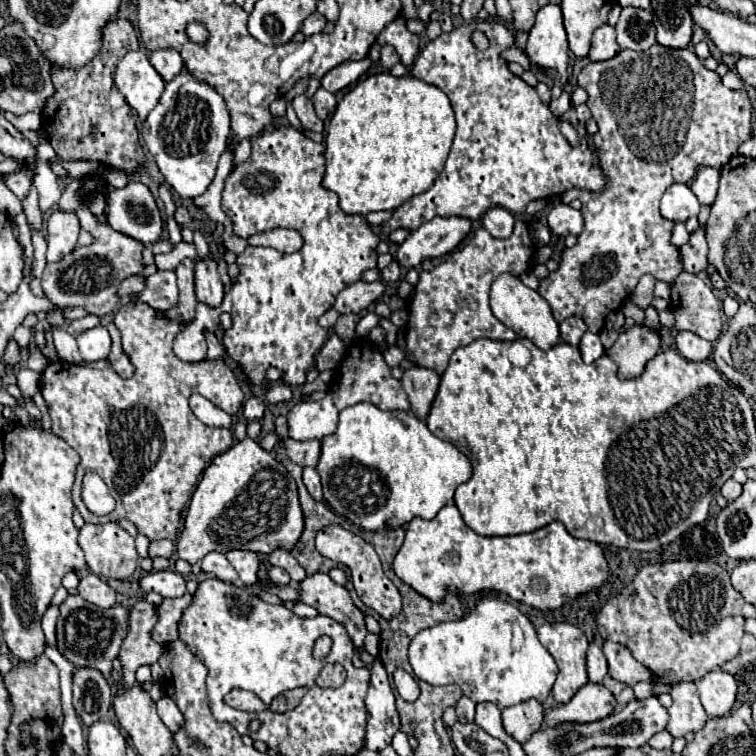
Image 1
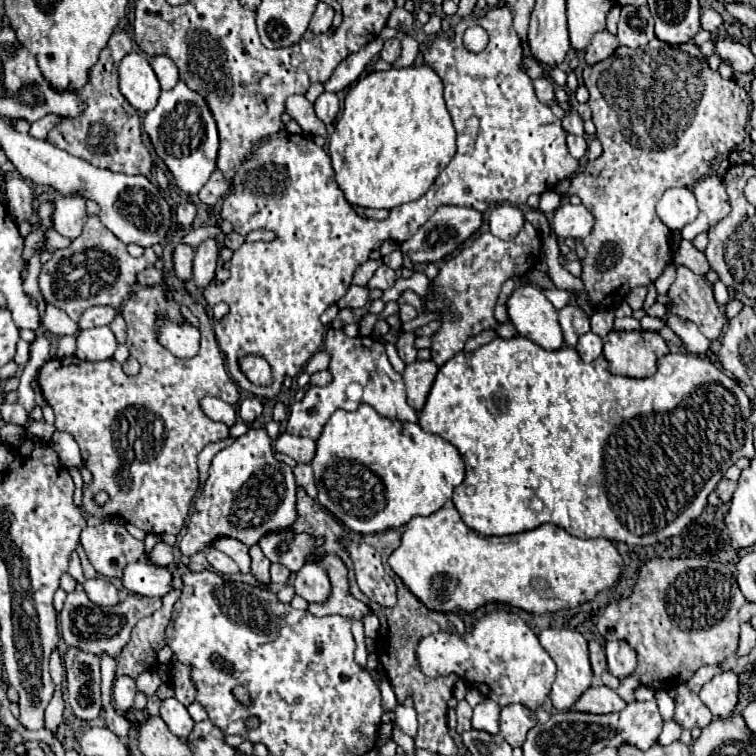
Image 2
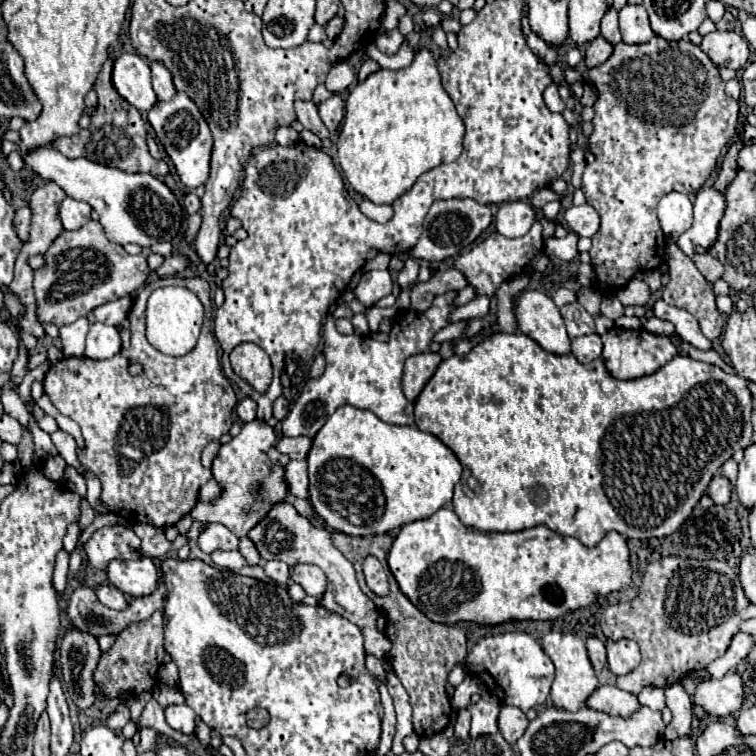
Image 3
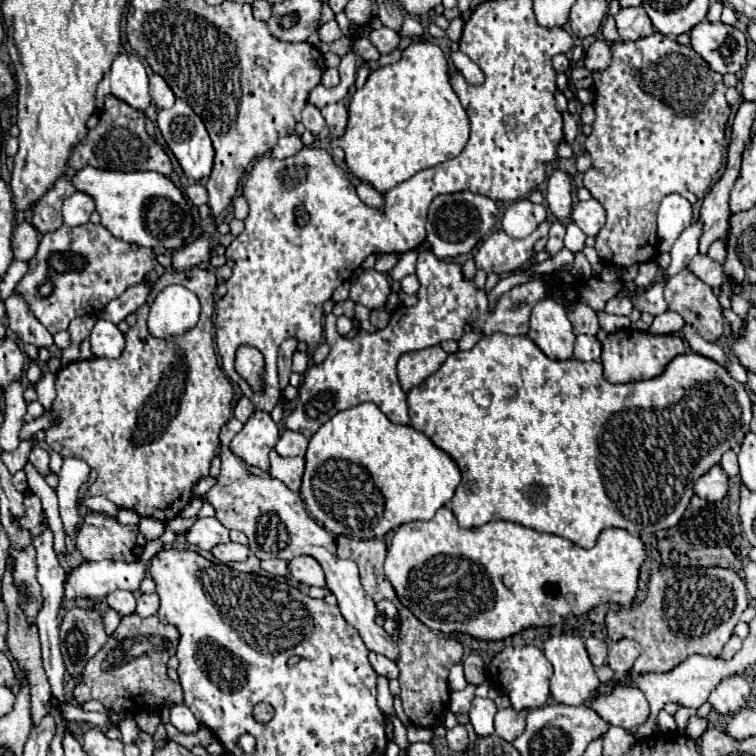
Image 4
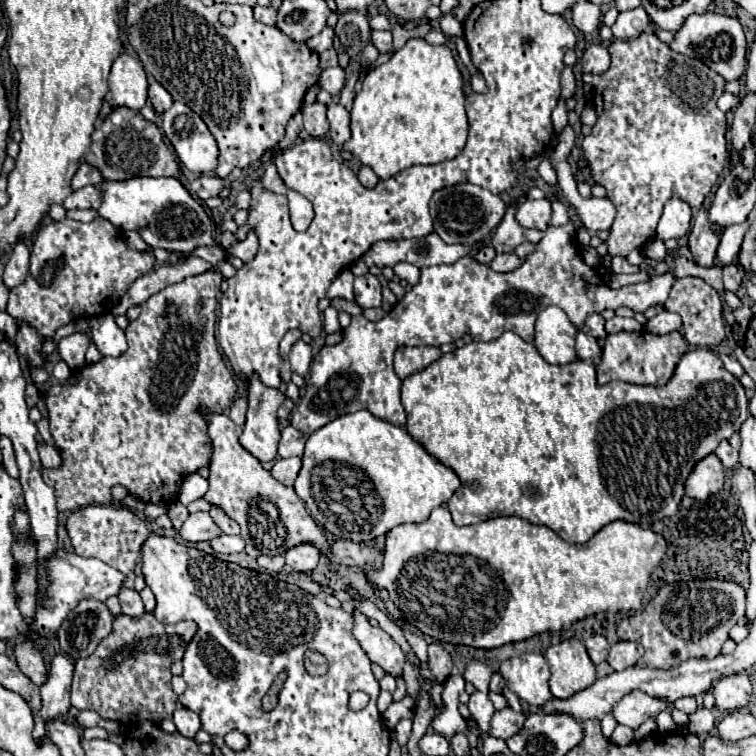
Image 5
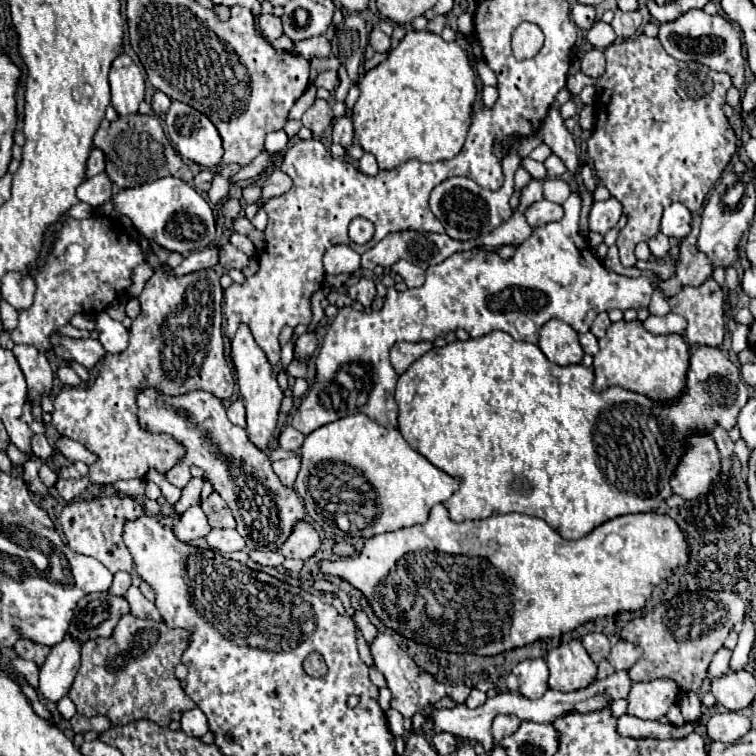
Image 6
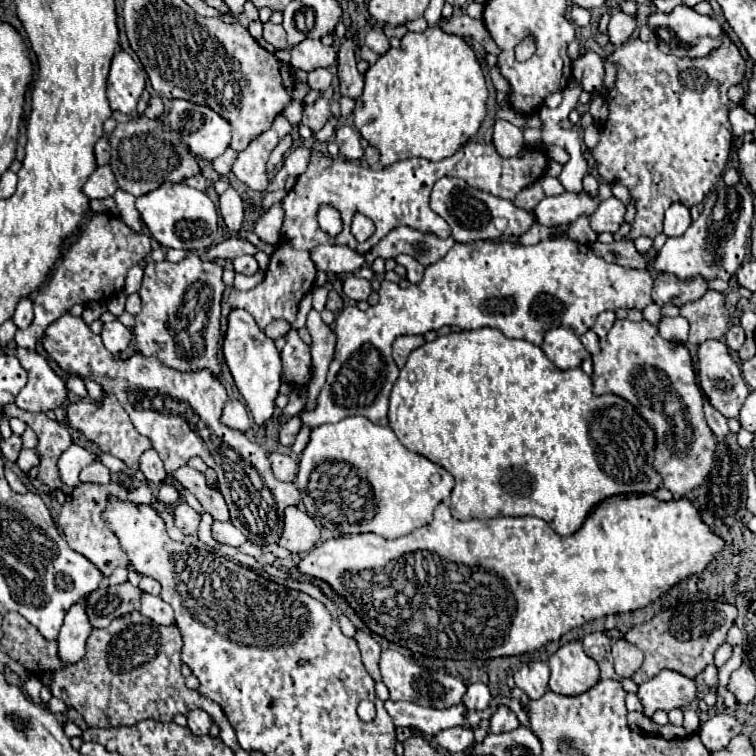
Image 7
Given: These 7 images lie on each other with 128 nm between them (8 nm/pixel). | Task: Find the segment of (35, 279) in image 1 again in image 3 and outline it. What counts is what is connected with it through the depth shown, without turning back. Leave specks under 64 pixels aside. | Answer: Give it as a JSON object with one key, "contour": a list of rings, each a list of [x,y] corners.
{"contour":[[[78,318],[76,322],[60,328],[60,340],[62,340],[62,352],[66,358],[70,356],[84,356],[84,344],[88,334],[90,322],[86,318]]]}

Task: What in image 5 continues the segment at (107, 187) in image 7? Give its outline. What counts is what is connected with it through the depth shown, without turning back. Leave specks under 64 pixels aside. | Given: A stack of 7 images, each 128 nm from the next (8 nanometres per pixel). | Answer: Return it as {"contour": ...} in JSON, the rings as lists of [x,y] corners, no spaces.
{"contour":[[[88,184],[76,192],[72,192],[66,200],[64,200],[64,208],[66,210],[74,210],[74,208],[80,208],[80,210],[86,210],[86,208],[92,208],[92,210],[98,210],[102,204],[102,196],[100,196],[100,188],[96,188],[94,184]]]}

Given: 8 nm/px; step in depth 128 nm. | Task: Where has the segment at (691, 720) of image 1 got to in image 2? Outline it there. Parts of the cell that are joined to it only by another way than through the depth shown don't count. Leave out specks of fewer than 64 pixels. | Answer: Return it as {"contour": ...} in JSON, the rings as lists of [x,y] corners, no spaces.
{"contour":[[[684,684],[676,686],[678,698],[676,698],[676,714],[674,720],[678,724],[682,724],[684,728],[706,728],[712,722],[712,714],[710,710],[702,704],[702,700],[698,698],[696,692],[690,692]]]}

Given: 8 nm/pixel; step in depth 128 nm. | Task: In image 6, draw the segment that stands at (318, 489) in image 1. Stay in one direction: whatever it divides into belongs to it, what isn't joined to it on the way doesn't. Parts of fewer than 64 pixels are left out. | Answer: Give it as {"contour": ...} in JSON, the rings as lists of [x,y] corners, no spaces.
{"contour":[[[290,456],[290,458],[284,458],[284,460],[276,460],[276,462],[272,462],[272,468],[278,474],[278,478],[282,480],[282,484],[294,486],[296,474],[300,470],[300,458],[298,456]]]}

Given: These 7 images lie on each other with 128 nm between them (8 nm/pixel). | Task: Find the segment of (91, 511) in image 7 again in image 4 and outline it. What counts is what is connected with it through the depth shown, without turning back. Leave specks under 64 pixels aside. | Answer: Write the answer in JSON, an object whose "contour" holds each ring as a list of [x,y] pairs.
{"contour":[[[86,512],[82,518],[82,524],[76,532],[76,548],[86,560],[122,560],[122,562],[136,562],[142,554],[146,544],[146,538],[138,530],[138,526],[120,524],[114,516],[98,514],[98,512]]]}

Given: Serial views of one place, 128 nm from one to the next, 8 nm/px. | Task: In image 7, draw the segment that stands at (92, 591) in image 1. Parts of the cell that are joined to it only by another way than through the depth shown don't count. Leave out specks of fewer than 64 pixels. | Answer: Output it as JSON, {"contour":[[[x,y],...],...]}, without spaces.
{"contour":[[[150,594],[142,596],[140,612],[144,616],[148,616],[150,620],[154,620],[156,624],[164,624],[164,626],[172,626],[174,624],[174,610],[172,610],[172,606],[166,604],[160,596]]]}

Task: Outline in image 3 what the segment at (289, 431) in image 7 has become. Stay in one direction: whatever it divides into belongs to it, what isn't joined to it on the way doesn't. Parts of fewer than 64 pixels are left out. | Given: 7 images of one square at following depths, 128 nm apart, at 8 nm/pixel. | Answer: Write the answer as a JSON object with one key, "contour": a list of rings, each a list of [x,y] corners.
{"contour":[[[282,436],[280,442],[276,444],[276,450],[290,456],[290,458],[304,460],[308,456],[308,452],[310,452],[310,446],[312,446],[312,440],[306,438],[306,436],[298,436],[298,438]]]}

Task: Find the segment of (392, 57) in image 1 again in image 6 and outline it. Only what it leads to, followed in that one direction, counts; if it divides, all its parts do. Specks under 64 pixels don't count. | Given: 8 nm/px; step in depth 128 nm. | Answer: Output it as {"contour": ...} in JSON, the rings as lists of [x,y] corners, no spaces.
{"contour":[[[374,28],[374,30],[370,32],[370,46],[372,46],[376,52],[380,52],[380,54],[390,52],[390,48],[392,48],[390,36],[386,36],[380,28]]]}

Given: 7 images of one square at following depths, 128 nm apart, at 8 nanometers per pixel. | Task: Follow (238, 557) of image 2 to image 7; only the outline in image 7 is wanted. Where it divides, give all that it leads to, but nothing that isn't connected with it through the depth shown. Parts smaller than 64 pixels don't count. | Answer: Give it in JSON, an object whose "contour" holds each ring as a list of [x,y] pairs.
{"contour":[[[180,502],[174,506],[174,524],[176,528],[180,528],[184,534],[196,534],[198,532],[198,524],[200,524],[200,514],[196,510],[192,510],[186,502]]]}

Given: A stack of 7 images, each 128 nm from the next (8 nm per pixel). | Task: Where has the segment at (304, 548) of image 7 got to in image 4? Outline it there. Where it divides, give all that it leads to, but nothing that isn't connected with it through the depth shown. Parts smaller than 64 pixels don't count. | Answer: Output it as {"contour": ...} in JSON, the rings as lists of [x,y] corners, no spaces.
{"contour":[[[312,556],[292,558],[288,562],[288,570],[302,584],[308,584],[308,586],[324,586],[326,584],[324,572],[322,572],[320,564],[316,560],[312,560]]]}

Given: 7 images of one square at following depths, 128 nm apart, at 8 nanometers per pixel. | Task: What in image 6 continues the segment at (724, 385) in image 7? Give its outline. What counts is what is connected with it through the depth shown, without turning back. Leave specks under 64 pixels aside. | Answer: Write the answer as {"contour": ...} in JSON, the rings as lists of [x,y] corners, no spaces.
{"contour":[[[502,330],[488,332],[480,338],[468,338],[468,340],[456,340],[446,344],[444,348],[432,348],[420,360],[416,360],[400,378],[396,384],[396,404],[398,404],[398,430],[404,436],[404,440],[420,452],[424,458],[428,458],[434,466],[442,468],[446,474],[458,478],[460,488],[450,496],[446,502],[446,508],[450,512],[450,518],[454,522],[464,522],[464,520],[484,520],[494,514],[506,514],[506,512],[520,512],[528,516],[538,516],[548,522],[550,528],[554,528],[562,538],[566,540],[578,540],[592,532],[596,526],[604,524],[610,518],[622,516],[622,514],[638,514],[638,512],[650,512],[656,510],[670,494],[670,476],[674,474],[674,468],[684,454],[682,440],[694,430],[694,432],[712,432],[716,424],[724,428],[732,428],[738,418],[738,410],[748,402],[748,388],[740,378],[740,370],[730,362],[730,358],[714,346],[698,346],[692,352],[690,358],[690,370],[688,370],[688,396],[684,394],[680,400],[672,402],[672,406],[658,406],[652,400],[648,400],[642,394],[634,394],[622,388],[608,388],[606,392],[596,394],[592,390],[594,382],[594,372],[584,368],[582,364],[570,364],[570,366],[558,366],[552,364],[542,350],[536,344],[528,342],[518,342],[512,340],[510,334]]]}

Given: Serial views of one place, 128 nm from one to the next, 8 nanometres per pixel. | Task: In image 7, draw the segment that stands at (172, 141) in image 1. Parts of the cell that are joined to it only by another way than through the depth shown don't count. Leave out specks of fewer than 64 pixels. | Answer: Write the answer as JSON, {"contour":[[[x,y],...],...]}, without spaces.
{"contour":[[[172,100],[170,126],[190,146],[190,152],[202,160],[216,160],[228,146],[232,126],[208,106],[188,100]]]}

